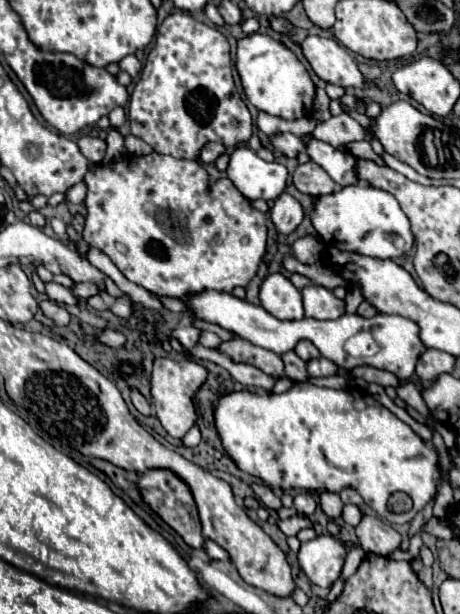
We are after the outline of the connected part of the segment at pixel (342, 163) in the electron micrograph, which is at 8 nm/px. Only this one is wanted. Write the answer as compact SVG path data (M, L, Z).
M308 138L306 140L306 154L310 156L312 162L322 166L336 184L348 186L348 184L358 182L358 178L352 174L352 162L356 162L356 158L350 152L336 150L322 140Z

